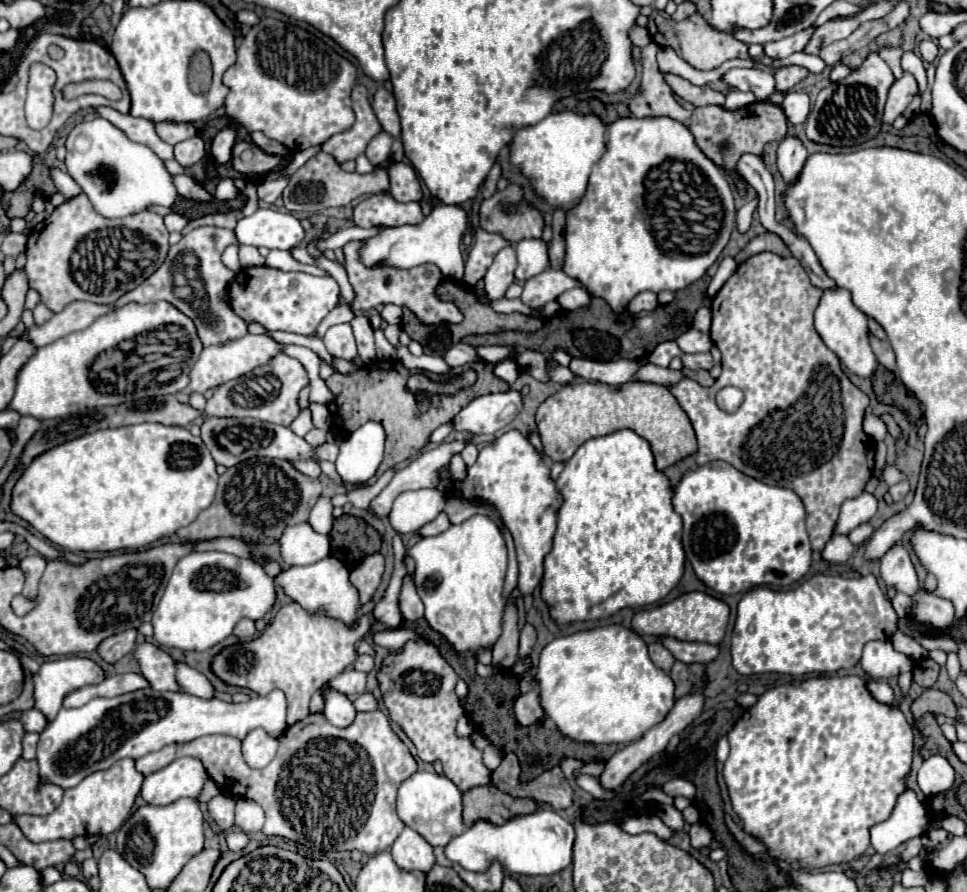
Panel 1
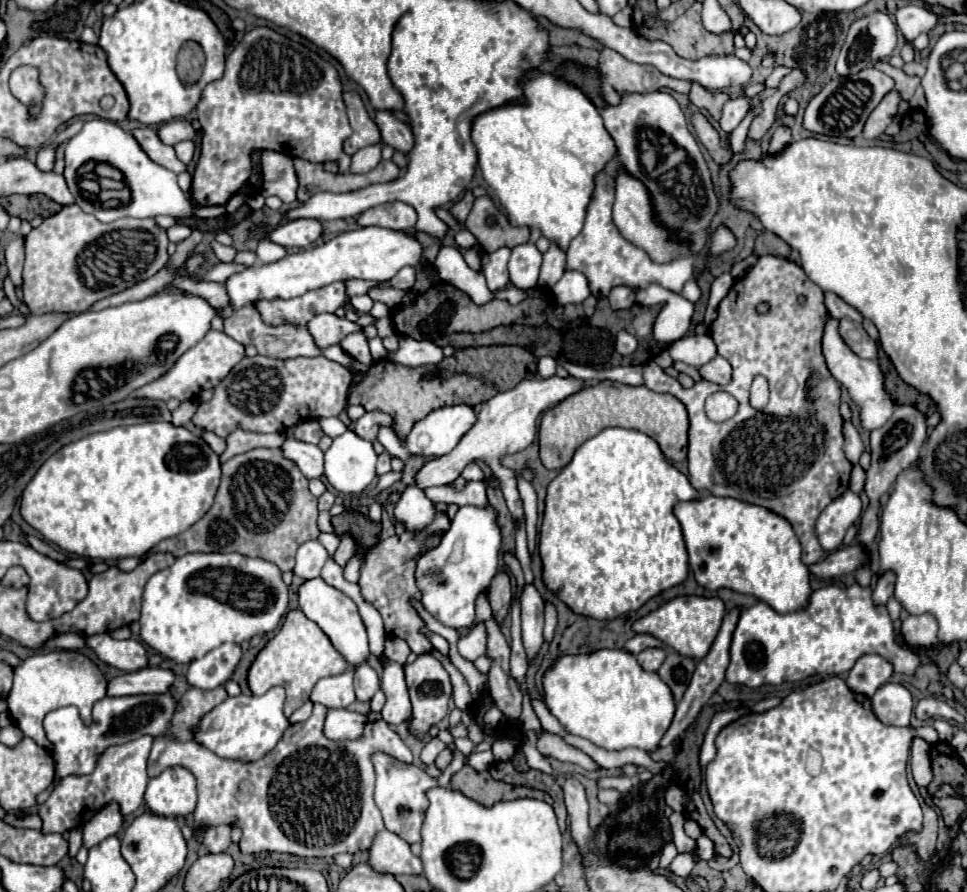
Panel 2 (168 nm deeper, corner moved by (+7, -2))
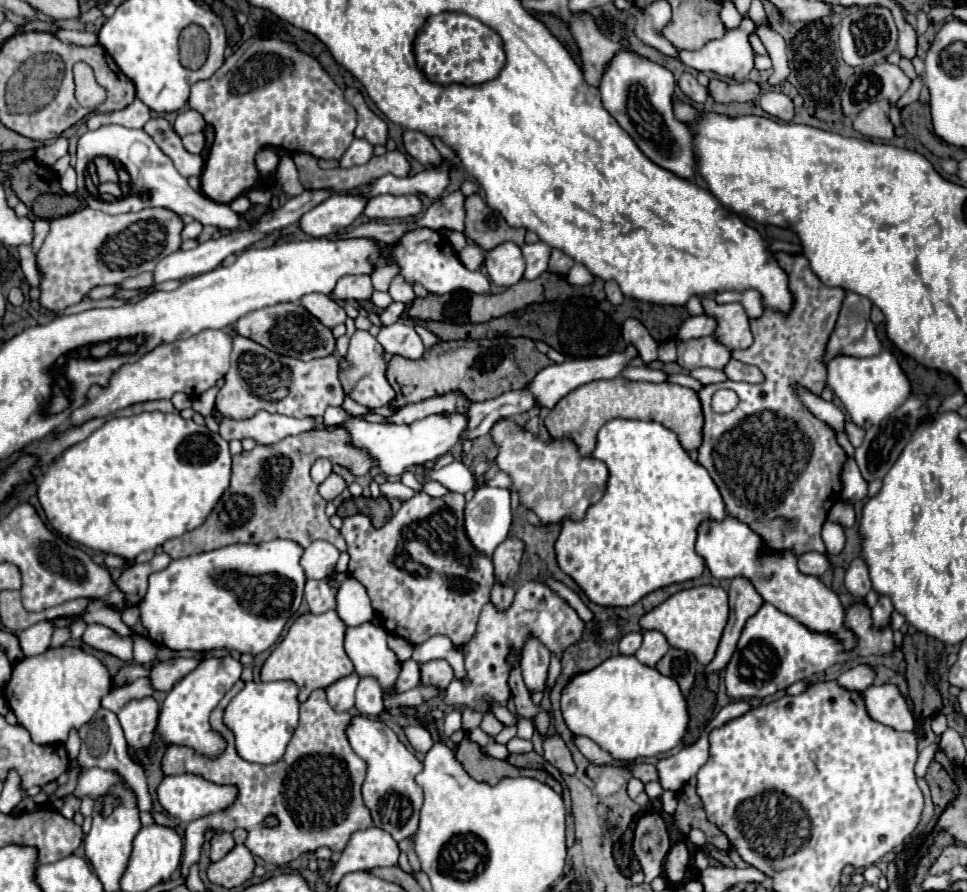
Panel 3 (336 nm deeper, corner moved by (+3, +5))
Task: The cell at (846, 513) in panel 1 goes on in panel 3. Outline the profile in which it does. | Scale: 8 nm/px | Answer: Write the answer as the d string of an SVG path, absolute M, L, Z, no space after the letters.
M826 519L822 526L821 537L827 546L829 556L839 554L845 546L845 532L843 532L843 526L839 522Z

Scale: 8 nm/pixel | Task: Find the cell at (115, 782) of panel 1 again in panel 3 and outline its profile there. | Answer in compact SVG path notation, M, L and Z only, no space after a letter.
M153 698L131 700L131 704L123 706L123 710L117 716L125 732L127 746L133 752L133 760L141 762L147 754L147 748L153 742L153 732L157 728L159 718L157 702Z

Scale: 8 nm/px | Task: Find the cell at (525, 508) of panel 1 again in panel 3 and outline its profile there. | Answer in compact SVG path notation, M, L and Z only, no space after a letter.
M527 636L521 650L521 672L529 692L545 690L549 668L549 650L535 636Z

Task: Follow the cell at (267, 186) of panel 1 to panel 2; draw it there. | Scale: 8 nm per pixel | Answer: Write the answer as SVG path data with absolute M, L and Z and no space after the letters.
M263 151L261 167L263 167L263 195L265 197L277 195L287 205L295 203L299 183L295 177L291 157L277 151Z

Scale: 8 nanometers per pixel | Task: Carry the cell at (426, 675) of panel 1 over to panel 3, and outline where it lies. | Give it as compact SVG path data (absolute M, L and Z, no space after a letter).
M429 660L419 666L421 668L421 684L423 686L435 686L439 690L445 690L451 680L455 678L453 668L447 660Z

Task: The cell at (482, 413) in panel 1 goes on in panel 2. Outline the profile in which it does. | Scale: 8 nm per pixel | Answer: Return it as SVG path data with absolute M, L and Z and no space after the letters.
M469 405L439 407L413 425L409 435L403 439L403 445L413 457L441 457L455 449L475 421L477 415Z

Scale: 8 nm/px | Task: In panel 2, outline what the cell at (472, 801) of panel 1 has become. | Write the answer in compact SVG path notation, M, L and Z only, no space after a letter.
M465 765L461 771L457 771L451 777L451 787L487 807L497 801L509 801L509 799L519 799L519 797L533 797L533 799L553 803L553 799L545 791L497 781L489 775L489 771L475 771L469 765Z

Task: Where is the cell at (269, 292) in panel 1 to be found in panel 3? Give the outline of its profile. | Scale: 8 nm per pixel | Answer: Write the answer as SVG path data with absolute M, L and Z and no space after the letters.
M343 276L337 286L327 294L331 300L369 300L373 292L369 276Z

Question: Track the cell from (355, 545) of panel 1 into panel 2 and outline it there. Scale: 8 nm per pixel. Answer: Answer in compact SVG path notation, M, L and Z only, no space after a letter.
M345 511L341 517L333 517L333 525L335 525L335 533L353 533L359 547L373 547L379 541L379 533L381 533L381 523L375 523L371 519L367 519L363 513L359 511Z

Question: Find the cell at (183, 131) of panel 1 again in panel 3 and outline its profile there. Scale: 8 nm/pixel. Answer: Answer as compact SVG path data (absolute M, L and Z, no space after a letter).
M185 110L181 112L175 122L173 122L173 128L179 136L185 136L185 134L191 134L191 132L201 132L205 126L205 120L199 112L195 110Z

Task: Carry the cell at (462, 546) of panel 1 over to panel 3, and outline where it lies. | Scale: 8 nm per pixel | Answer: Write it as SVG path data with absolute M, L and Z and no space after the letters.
M483 486L465 506L465 534L479 556L493 556L511 528L509 492Z

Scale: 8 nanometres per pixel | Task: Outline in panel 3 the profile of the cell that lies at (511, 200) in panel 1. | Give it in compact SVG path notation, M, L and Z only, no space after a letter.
M473 194L465 200L467 220L465 220L465 234L477 242L483 250L491 250L507 240L523 246L525 242L525 228L509 226L503 216L489 208L479 194Z

